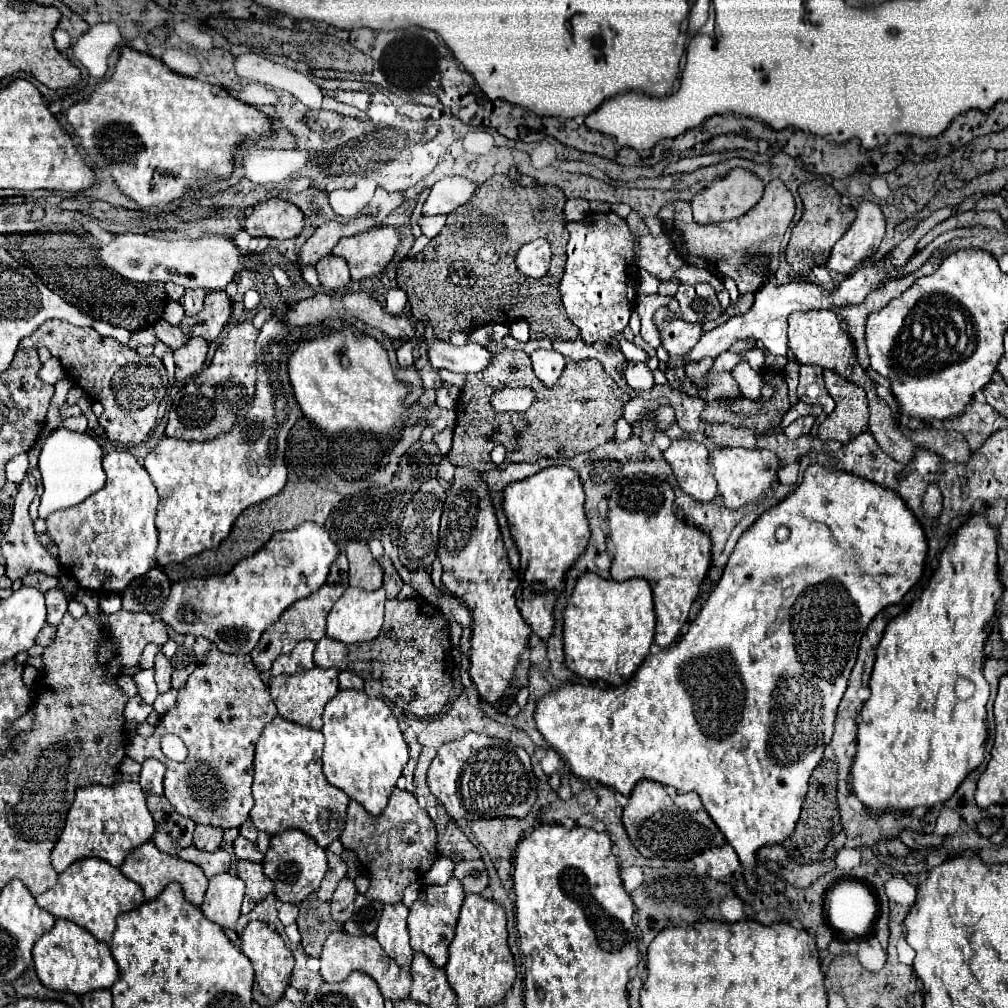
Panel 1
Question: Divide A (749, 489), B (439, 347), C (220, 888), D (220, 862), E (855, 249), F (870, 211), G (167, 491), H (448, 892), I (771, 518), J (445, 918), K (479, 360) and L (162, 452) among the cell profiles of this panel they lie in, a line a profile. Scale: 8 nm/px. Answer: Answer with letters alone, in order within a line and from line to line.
A
B K
C
D
E F
G L
H J
I

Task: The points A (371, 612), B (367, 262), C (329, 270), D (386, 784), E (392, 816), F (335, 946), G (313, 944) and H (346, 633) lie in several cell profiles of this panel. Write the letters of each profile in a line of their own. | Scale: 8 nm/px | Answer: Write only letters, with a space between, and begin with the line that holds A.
A H
B
C
D
E
F
G

